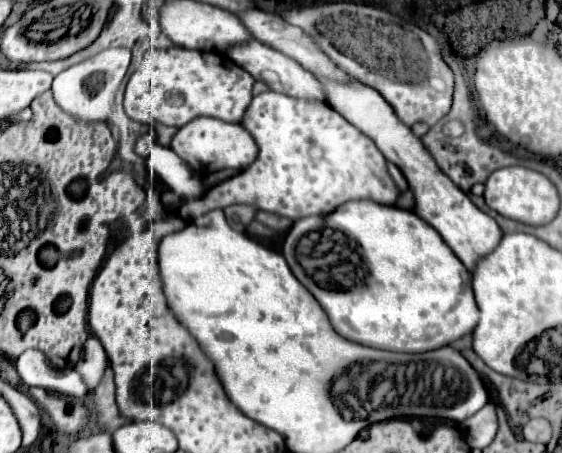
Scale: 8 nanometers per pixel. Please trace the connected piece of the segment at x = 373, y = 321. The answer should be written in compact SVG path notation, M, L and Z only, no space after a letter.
M348 201L348 203L340 205L330 215L314 215L314 217L298 219L292 225L292 229L284 241L282 253L284 253L292 273L296 275L296 279L318 299L320 307L326 311L332 327L334 327L334 331L354 343L368 345L374 349L386 349L386 351L420 353L420 351L432 351L436 347L450 345L452 341L460 339L462 335L468 335L478 323L478 307L476 307L476 301L472 295L470 271L456 259L456 255L452 255L452 249L446 243L442 243L442 239L440 239L440 235L436 235L434 227L428 227L428 223L424 223L414 211L406 211L406 209L400 209L394 205L378 205L374 201Z

